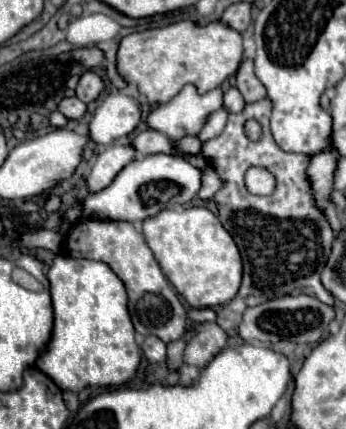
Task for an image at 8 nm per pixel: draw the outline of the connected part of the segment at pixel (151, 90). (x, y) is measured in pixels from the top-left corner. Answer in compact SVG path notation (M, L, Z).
M177 21L167 27L147 29L123 37L117 53L117 69L127 83L137 83L139 93L143 93L149 103L163 105L171 101L171 97L175 97L187 83L197 85L201 93L219 87L237 71L243 57L241 43L241 33L223 25L221 21L207 25Z

